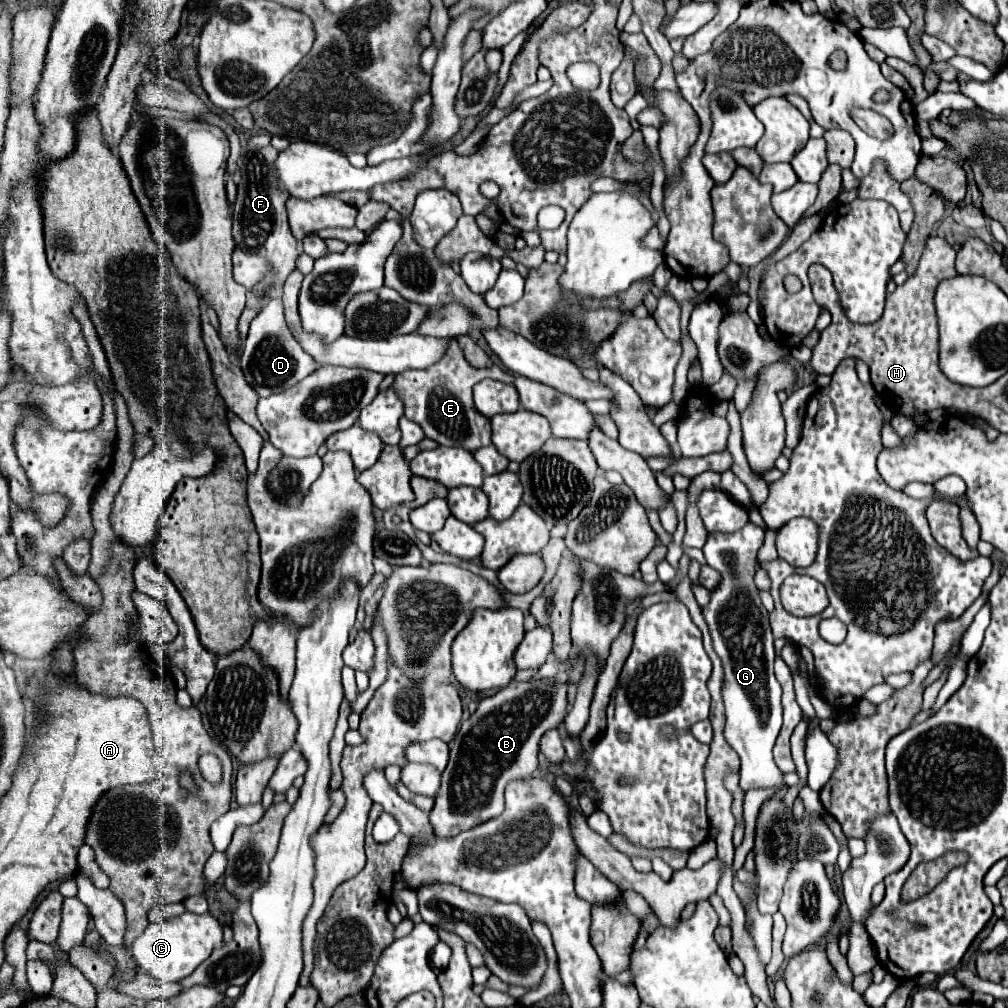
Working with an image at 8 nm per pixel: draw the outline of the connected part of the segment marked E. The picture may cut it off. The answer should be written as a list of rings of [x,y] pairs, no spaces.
[[[452,340],[444,358],[426,370],[406,370],[396,376],[394,388],[404,400],[406,418],[418,422],[426,432],[426,438],[436,440],[442,446],[462,446],[470,452],[492,444],[490,418],[482,416],[472,402],[472,386],[484,378],[508,382],[512,376],[500,368],[472,368],[458,342]]]

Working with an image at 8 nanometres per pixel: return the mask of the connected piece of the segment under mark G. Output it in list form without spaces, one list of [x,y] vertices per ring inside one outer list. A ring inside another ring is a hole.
[[[746,524],[738,532],[710,532],[702,548],[708,566],[720,572],[722,580],[710,592],[710,602],[702,608],[708,624],[714,652],[722,660],[724,686],[722,698],[726,708],[724,736],[730,748],[740,756],[740,788],[784,788],[782,772],[774,764],[772,748],[782,726],[780,684],[774,676],[774,638],[768,622],[768,612],[760,602],[754,584],[756,552],[764,542],[764,530],[756,524]]]

